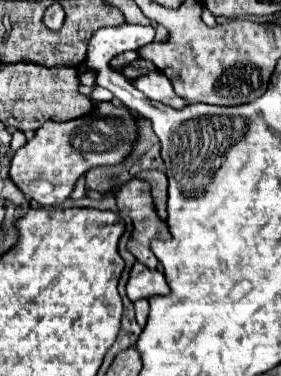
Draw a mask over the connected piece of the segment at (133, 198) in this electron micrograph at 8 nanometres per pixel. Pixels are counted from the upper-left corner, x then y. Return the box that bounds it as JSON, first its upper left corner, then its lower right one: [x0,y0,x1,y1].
[117,180,171,270]

